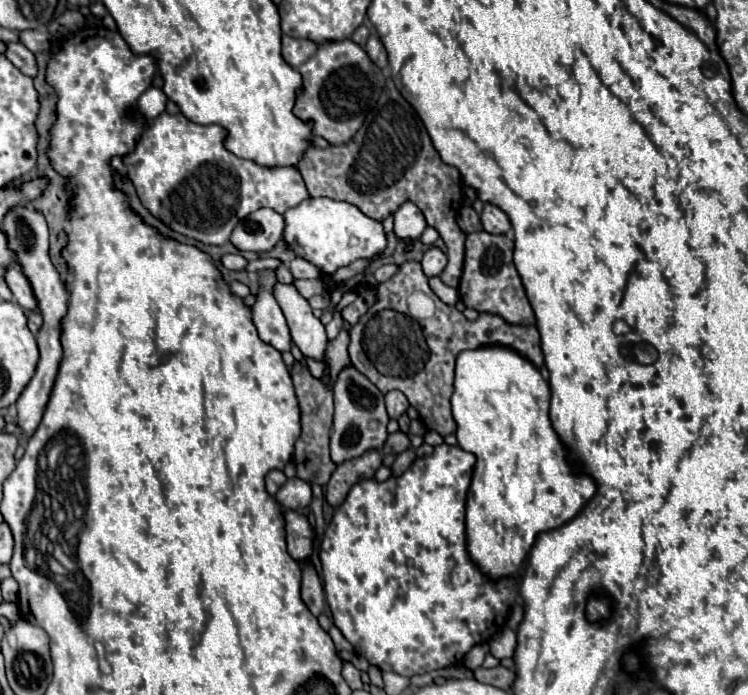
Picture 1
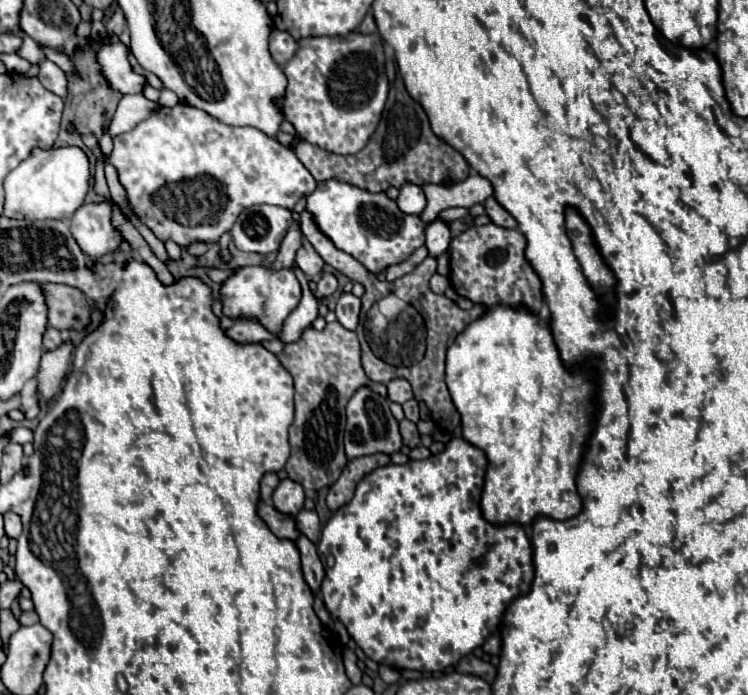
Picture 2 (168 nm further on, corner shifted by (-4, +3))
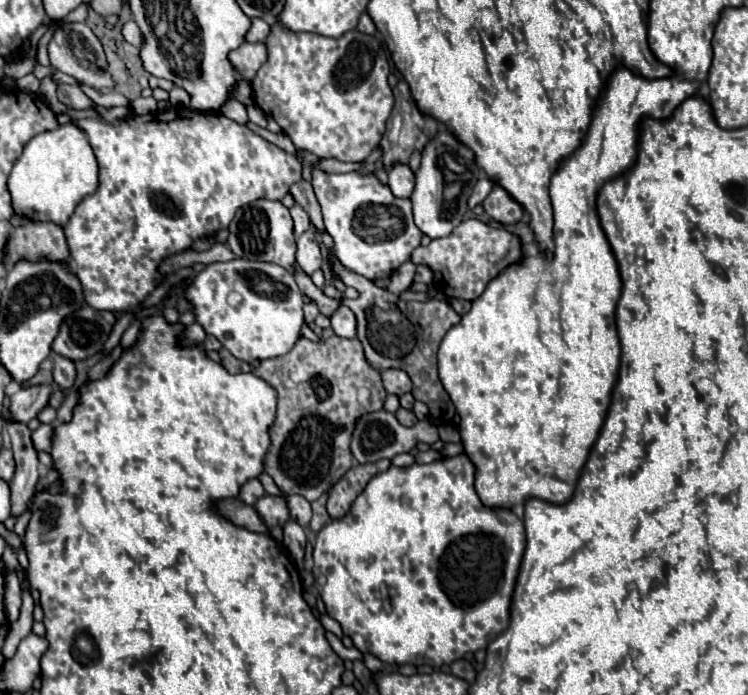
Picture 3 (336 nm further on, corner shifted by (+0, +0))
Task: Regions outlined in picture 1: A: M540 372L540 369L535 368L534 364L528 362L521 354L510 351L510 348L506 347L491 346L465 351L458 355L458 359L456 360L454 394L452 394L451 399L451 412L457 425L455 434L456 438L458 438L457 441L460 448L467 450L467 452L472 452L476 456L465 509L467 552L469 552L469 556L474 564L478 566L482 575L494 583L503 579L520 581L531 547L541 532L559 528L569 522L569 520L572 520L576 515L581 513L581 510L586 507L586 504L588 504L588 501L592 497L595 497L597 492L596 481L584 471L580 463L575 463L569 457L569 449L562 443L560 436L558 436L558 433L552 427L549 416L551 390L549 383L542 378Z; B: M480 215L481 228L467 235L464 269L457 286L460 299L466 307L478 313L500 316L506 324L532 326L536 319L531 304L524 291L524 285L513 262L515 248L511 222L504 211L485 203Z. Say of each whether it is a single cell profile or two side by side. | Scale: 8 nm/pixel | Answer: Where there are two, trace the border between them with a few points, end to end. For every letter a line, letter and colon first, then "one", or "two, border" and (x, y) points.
A: one
B: two, border (480, 228), (494, 234), (504, 233), (511, 235)

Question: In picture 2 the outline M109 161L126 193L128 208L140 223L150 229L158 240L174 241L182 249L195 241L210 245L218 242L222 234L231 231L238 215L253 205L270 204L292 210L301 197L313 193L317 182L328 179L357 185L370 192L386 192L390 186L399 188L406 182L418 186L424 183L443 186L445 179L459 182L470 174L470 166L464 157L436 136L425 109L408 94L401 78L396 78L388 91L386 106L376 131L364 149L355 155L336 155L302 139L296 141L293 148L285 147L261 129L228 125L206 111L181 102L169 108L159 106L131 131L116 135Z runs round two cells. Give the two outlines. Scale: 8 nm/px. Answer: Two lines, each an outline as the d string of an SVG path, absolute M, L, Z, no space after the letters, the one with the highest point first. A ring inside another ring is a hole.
M396 78L391 85L380 124L358 154L336 155L302 139L296 141L293 150L315 181L337 179L370 192L386 192L390 186L399 188L406 182L418 186L423 186L424 183L443 186L445 179L459 182L470 174L470 166L464 157L449 143L436 136L425 109L408 94L401 78Z
M183 102L169 108L159 106L150 117L147 117L144 121L140 121L131 131L116 135L113 138L113 149L110 152L109 161L115 169L115 173L118 174L119 184L122 185L126 193L128 208L134 212L134 215L138 217L140 223L146 226L147 229L150 229L150 232L154 233L154 236L156 236L158 240L162 240L162 242L169 240L174 241L182 249L185 249L188 244L195 241L198 243L204 241L210 245L218 242L222 234L226 231L231 231L238 215L240 215L244 209L248 209L253 205L270 204L292 210L301 197L313 193L317 184L317 181L314 180L310 171L308 171L299 161L298 157L296 157L293 148L281 145L275 137L266 135L261 129L250 126L228 125L226 122L219 121L216 117L212 117L212 115L206 113L206 111L201 111L201 109L196 109L196 107Z

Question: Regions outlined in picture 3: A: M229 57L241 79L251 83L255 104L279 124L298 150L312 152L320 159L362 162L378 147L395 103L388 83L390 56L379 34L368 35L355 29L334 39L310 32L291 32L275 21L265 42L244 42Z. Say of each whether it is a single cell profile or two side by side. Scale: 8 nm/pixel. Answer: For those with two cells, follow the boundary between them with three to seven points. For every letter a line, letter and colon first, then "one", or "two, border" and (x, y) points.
A: two, border (266, 42), (266, 61), (257, 70), (251, 82)

